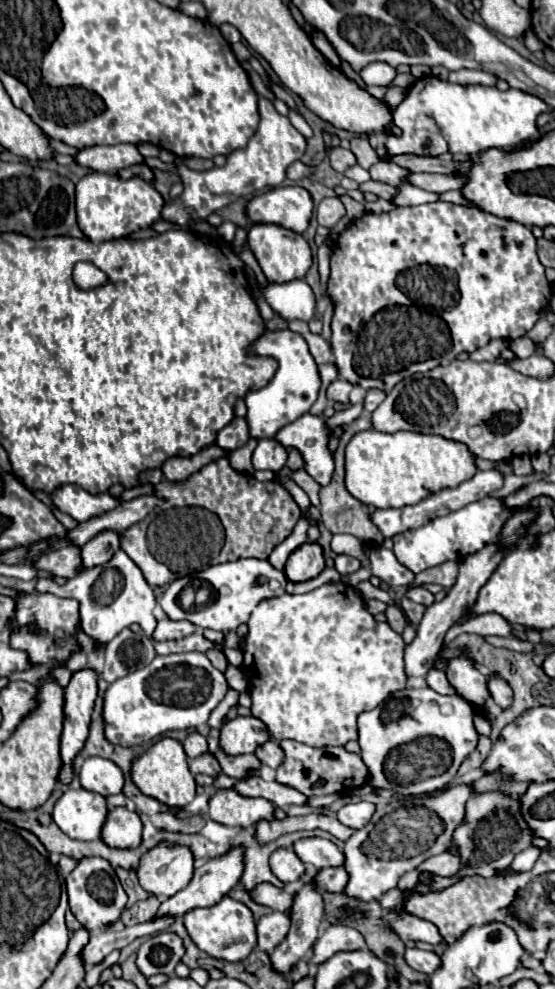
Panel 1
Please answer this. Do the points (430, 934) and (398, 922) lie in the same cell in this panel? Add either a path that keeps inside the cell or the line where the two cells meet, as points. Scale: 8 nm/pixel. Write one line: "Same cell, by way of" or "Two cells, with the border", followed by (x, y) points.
Same cell, by way of (414, 930)

